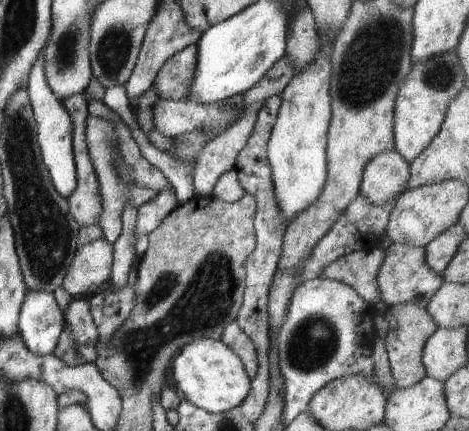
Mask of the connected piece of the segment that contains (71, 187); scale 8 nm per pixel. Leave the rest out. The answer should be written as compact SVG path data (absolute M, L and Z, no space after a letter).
M38 54L28 76L27 92L30 98L36 127L38 130L38 143L43 162L49 171L57 192L68 199L77 188L76 162L73 150L74 126L69 111L65 105L51 92L47 86L44 75L44 56Z

